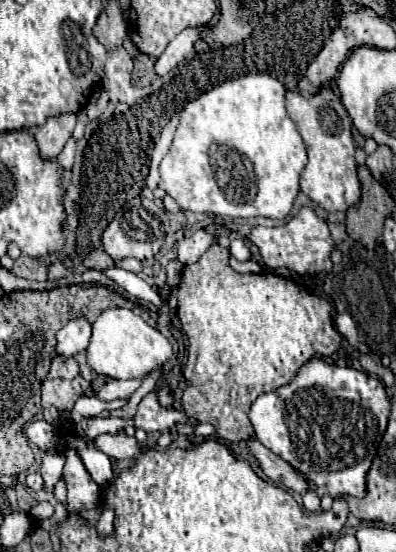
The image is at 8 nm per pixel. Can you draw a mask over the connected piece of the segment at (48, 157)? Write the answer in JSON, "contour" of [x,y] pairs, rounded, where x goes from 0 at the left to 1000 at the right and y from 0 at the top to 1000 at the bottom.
{"contour":[[[177,205],[177,208],[131,212],[106,230],[91,234],[86,255],[96,263],[96,277],[111,292],[136,292],[152,281],[167,255],[182,248],[187,226],[192,226],[192,208]]]}

